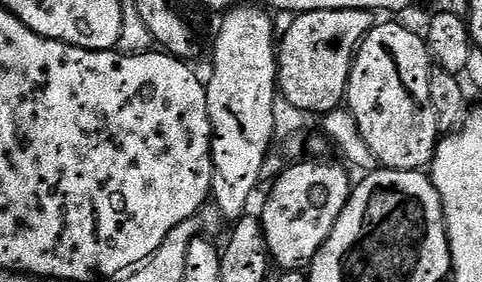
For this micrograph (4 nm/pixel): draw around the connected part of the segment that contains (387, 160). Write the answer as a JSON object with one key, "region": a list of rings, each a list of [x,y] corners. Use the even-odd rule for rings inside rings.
{"region":[[[398,23],[375,25],[358,46],[346,85],[345,106],[356,117],[368,149],[383,168],[422,171],[434,161],[440,132],[428,93],[432,60],[421,34]]]}

